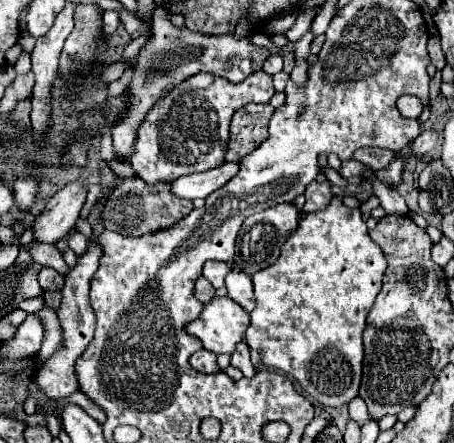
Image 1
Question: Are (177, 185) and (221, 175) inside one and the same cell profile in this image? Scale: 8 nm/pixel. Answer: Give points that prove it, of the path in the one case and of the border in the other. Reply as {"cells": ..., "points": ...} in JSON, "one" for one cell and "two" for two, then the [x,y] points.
{"cells":"one","points":[[195,188]]}

